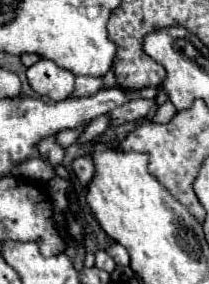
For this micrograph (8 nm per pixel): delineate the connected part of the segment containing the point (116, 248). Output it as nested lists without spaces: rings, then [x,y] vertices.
[[[113,243],[113,245],[107,247],[105,251],[107,251],[107,255],[109,255],[119,267],[129,267],[129,255],[127,255],[127,249],[125,249],[123,245]]]

